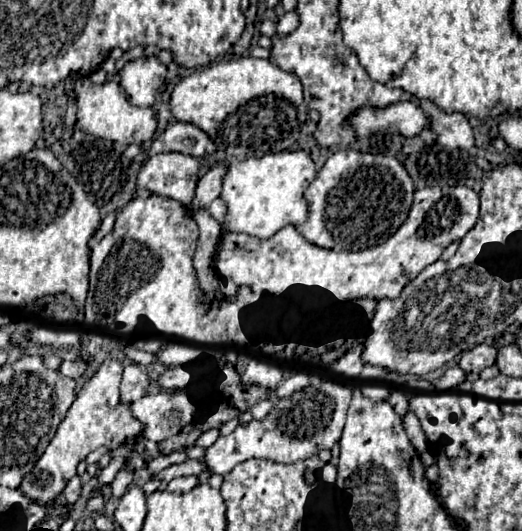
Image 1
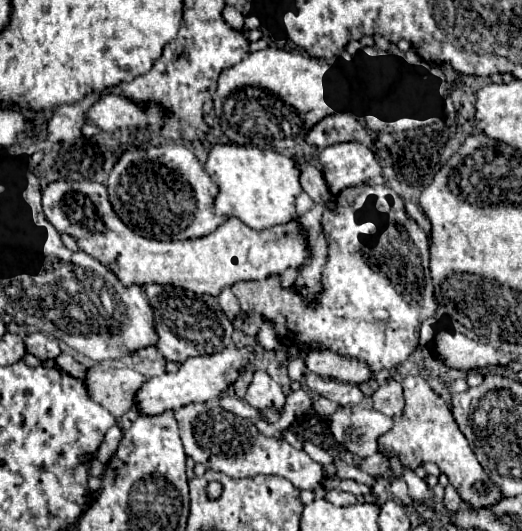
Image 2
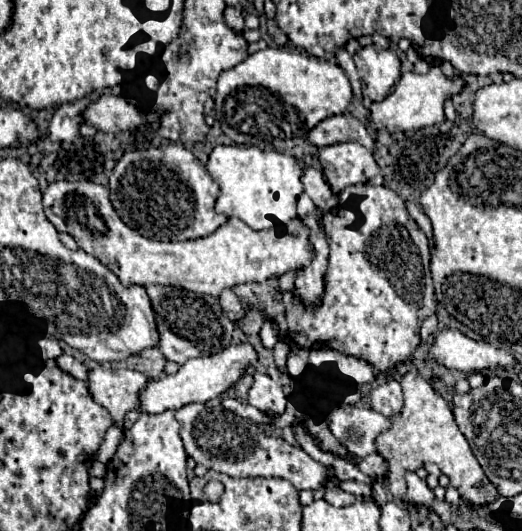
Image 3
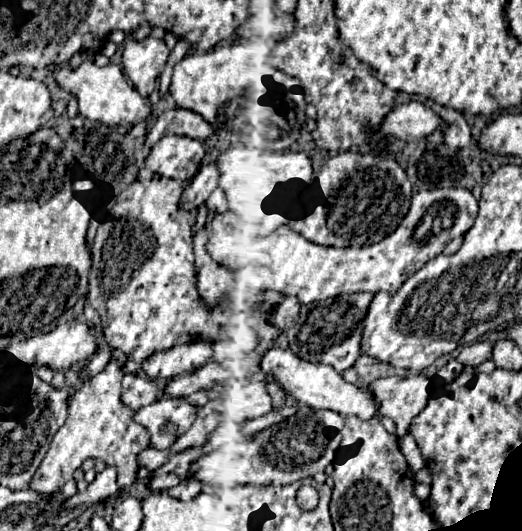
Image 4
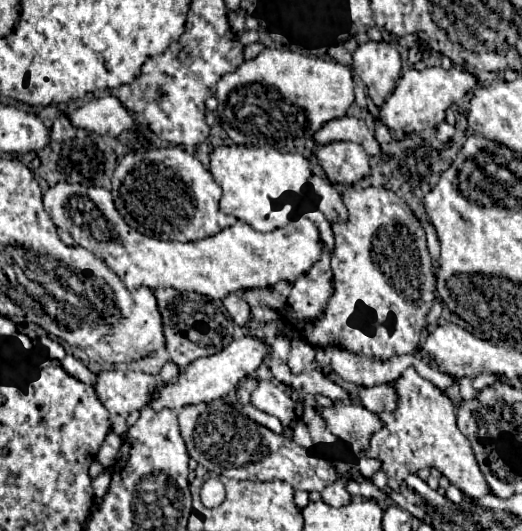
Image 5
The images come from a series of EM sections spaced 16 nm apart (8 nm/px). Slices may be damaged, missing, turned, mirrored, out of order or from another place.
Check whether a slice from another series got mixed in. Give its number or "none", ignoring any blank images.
none

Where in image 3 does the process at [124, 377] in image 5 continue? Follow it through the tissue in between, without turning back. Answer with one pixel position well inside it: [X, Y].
[117, 390]

